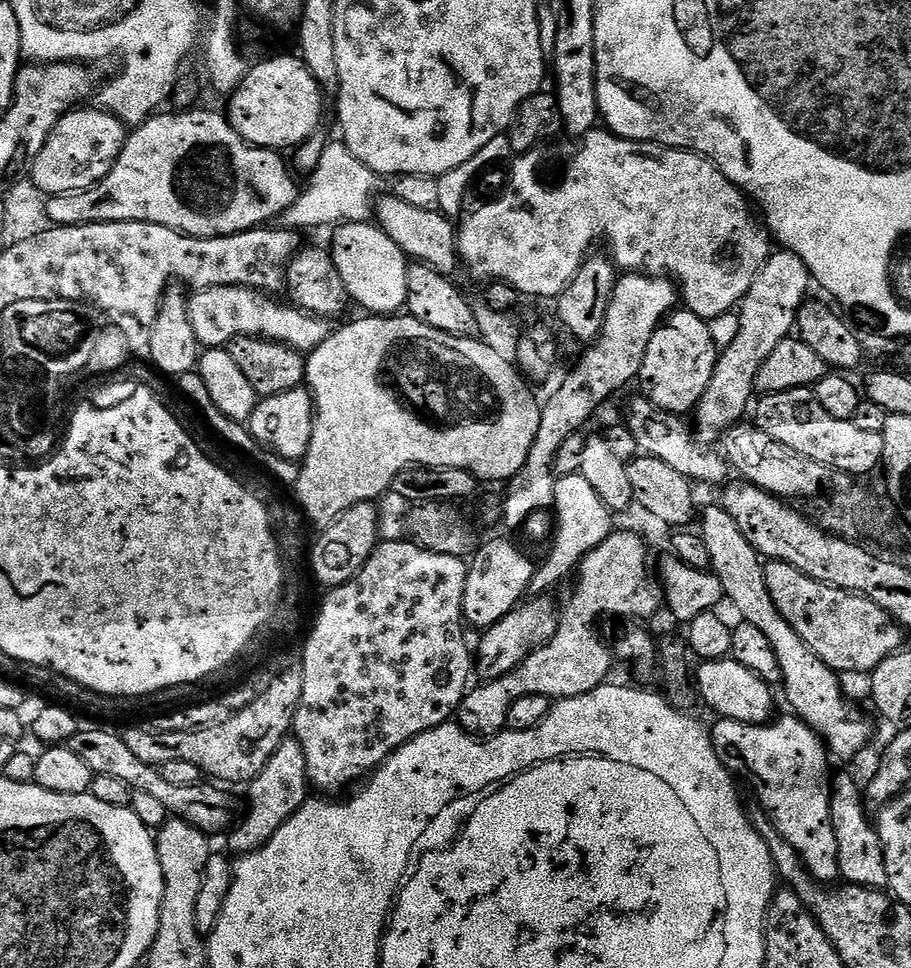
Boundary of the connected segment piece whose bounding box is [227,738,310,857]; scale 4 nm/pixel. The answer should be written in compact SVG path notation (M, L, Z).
M294 738L281 741L274 754L270 754L266 766L262 766L262 770L247 785L246 791L248 791L248 809L245 812L243 809L238 823L227 833L227 836L229 835L227 851L236 852L237 857L257 852L259 848L266 846L266 842L270 842L270 838L309 797L308 767L300 743Z

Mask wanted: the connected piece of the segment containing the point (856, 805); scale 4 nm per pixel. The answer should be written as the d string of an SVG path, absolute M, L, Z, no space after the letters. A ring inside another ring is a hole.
M851 771L835 773L830 784L832 797L832 825L838 838L838 866L840 875L847 883L862 887L887 889L886 854L882 850L882 838L876 833L873 817L868 817L866 792L853 778ZM865 808L865 809L864 809ZM868 811L868 812L867 812Z

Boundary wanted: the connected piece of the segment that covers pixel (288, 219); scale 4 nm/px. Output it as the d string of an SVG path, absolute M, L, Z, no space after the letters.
M325 143L322 158L307 180L308 185L305 188L303 185L294 203L278 217L279 227L301 230L320 228L323 224L362 224L373 219L374 205L378 199L378 177L344 143Z

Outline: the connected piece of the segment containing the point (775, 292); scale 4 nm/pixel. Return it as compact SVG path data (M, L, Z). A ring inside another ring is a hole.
M787 250L773 251L768 261L756 271L754 282L750 282L750 290L738 305L738 334L734 342L730 342L730 346L717 355L714 378L710 378L706 394L702 394L694 409L694 432L705 445L715 445L715 440L717 443L728 429L745 419L744 411L747 408L749 411L753 403L762 362L770 358L770 350L774 350L778 342L793 335L796 315L809 295L808 287L813 287L813 284L806 262L802 262L798 254Z

